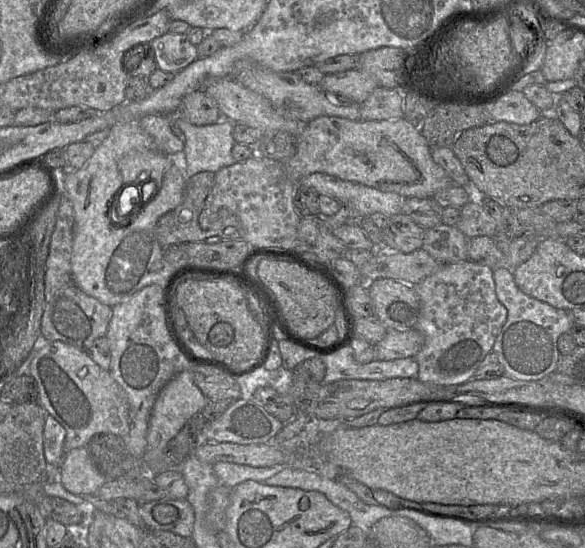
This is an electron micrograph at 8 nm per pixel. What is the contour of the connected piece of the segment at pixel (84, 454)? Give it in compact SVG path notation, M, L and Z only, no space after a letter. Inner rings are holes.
M83 446L64 454L60 481L71 493L90 496L96 494L107 479L94 464L88 447Z

